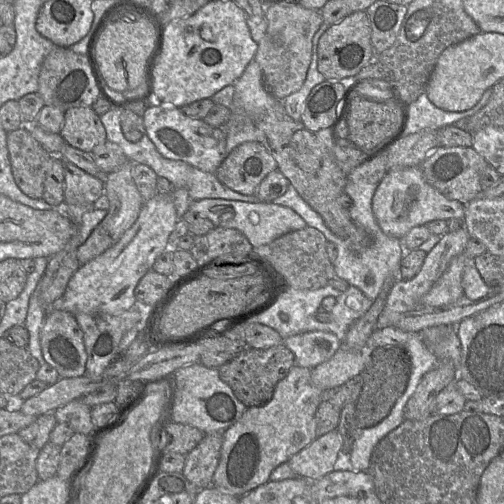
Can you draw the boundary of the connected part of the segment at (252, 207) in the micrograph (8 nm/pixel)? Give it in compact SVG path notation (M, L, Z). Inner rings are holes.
M225 199L190 200L189 211L208 218L215 227L238 230L248 239L253 248L266 245L284 234L307 227L307 223L294 210L271 202L250 203Z

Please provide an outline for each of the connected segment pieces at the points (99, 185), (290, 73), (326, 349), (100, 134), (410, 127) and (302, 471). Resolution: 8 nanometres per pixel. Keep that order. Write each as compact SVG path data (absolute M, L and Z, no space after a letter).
M63 161L64 201L69 204L93 204L104 194L104 181L100 180L74 164Z
M276 4L265 6L267 29L258 42L254 60L259 64L262 83L267 92L279 100L298 91L306 78L312 57L312 38L323 19L320 11L302 5Z
M311 331L290 336L283 344L293 352L296 365L313 369L329 360L342 342L331 332Z
M89 106L66 110L59 134L70 146L88 153L107 141L100 117Z
M492 88L485 90L480 100L470 109L461 112L445 111L436 107L422 93L414 102L409 104L408 120L403 136L416 133L421 130L440 130L443 127L454 125L462 118L469 118L477 113L489 100Z
M338 430L317 436L287 463L298 477L309 481L317 481L333 470L350 469L347 457L343 459L343 438Z

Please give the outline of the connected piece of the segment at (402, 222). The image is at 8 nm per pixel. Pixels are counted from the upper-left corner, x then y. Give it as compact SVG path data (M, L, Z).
M420 166L387 171L372 198L372 211L381 230L390 237L402 239L413 227L424 226L434 220L463 220L465 205L451 200L431 186Z

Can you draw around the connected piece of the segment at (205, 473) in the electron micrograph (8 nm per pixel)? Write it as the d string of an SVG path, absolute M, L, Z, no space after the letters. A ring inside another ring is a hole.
M205 434L201 442L186 454L182 473L198 489L212 485L222 443L223 434Z

